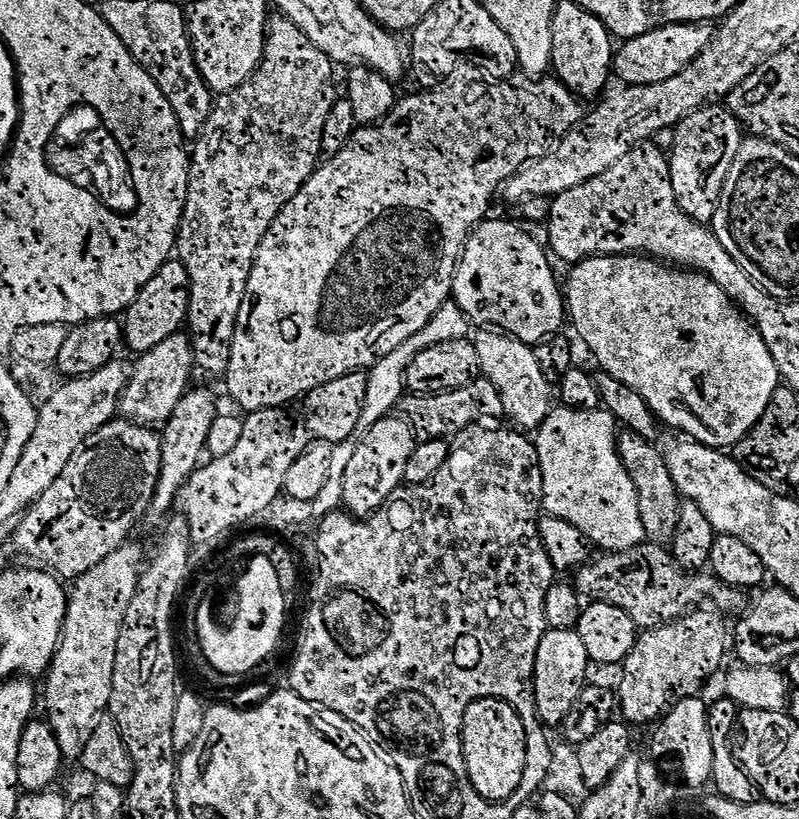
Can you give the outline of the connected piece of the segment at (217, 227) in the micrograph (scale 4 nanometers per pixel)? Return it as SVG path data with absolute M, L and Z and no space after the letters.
M283 18L273 19L266 29L264 59L256 67L256 74L251 76L242 86L234 89L233 92L225 92L215 101L212 117L206 122L204 131L195 137L194 144L196 144L196 149L193 147L190 152L188 193L184 203L184 217L180 219L180 231L176 234L175 251L178 253L178 259L183 264L186 274L190 278L186 332L192 341L192 355L198 361L199 367L201 364L202 367L216 372L219 368L221 371L227 365L228 348L232 345L238 310L242 306L242 298L248 285L250 270L252 269L252 263L256 257L258 246L262 242L262 238L270 230L274 218L278 218L278 214L292 201L294 194L298 194L298 190L302 190L302 186L311 178L313 172L318 167L318 161L322 156L320 139L324 133L326 118L330 114L334 103L333 97L328 97L328 91L332 88L332 68L334 69L333 61L314 43L313 37L307 36L294 22Z

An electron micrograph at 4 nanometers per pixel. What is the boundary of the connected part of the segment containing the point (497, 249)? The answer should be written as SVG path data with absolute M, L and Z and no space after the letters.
M493 218L485 219L483 222L476 225L472 230L472 235L468 237L468 241L464 243L464 250L460 253L460 260L456 264L456 276L452 279L452 295L451 299L463 310L465 317L469 321L472 320L476 326L487 326L492 330L499 330L501 333L507 334L515 339L521 340L524 344L535 346L542 340L549 339L561 331L560 327L566 324L566 300L562 295L562 288L556 285L556 276L552 273L552 268L548 265L549 253L531 236L528 232L523 232L516 224L511 224L508 220L492 220Z

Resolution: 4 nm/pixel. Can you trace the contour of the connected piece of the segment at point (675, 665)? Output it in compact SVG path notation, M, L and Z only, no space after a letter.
M697 610L689 612L686 616L663 624L661 628L649 628L641 631L636 638L636 645L624 659L620 676L620 696L618 692L618 712L622 715L623 723L629 726L635 724L648 724L659 721L668 709L674 707L680 700L690 700L697 695L696 692L704 684L704 679L712 672L712 667L724 656L724 651L729 651L730 636L724 629L721 617L712 610Z

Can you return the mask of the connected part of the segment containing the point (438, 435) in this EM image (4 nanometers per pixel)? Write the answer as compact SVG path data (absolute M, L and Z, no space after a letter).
M477 378L471 384L462 386L458 390L437 392L434 396L409 395L403 401L403 408L405 412L403 415L412 425L412 431L424 440L451 438L457 432L463 432L465 428L479 425L483 421L480 420L483 416L489 416L492 419L489 421L496 422L499 421L496 420L499 416L505 415L504 397L496 389L495 383L488 378Z

